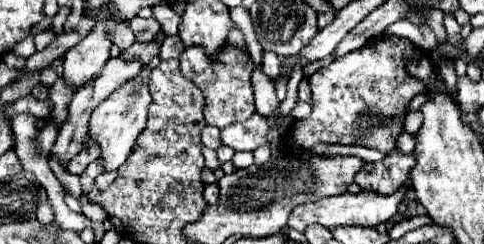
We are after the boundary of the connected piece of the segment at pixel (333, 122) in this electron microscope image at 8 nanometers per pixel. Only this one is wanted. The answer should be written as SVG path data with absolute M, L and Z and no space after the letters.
M373 37L375 43L373 47L361 47L355 49L339 59L335 59L331 65L315 71L309 77L309 87L313 91L311 99L311 115L305 119L299 119L293 129L289 131L291 141L295 143L297 149L311 149L317 141L325 143L343 143L343 145L363 145L369 149L377 149L381 153L391 153L395 151L395 141L403 133L403 115L407 113L407 105L411 99L419 93L427 91L427 85L421 79L415 79L407 71L407 63L417 63L425 51L415 47L409 39L403 37Z

